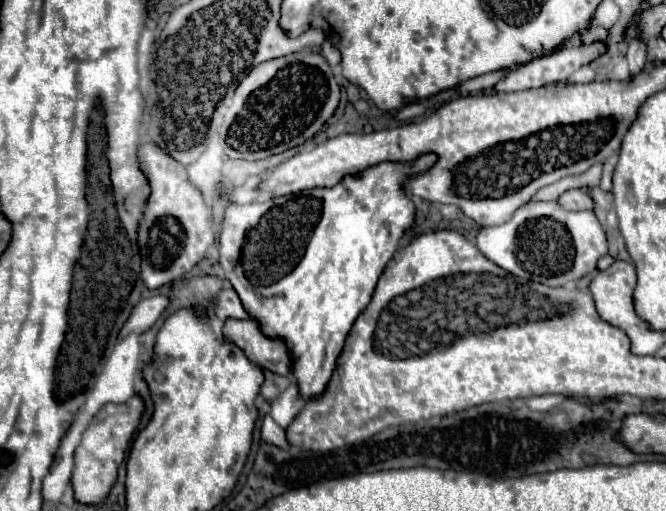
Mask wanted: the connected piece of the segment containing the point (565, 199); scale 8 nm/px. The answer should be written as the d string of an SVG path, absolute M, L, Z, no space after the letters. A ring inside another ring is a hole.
M568 190L558 198L558 202L566 210L594 210L594 206L596 206L596 202L592 200L592 196L586 190Z

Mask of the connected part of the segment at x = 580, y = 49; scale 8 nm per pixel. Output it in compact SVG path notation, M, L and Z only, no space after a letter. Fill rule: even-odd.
M604 42L564 46L560 52L554 52L546 58L534 58L514 70L510 70L496 86L494 92L518 92L528 88L540 88L550 82L566 80L580 66L590 64L592 60L606 54Z

